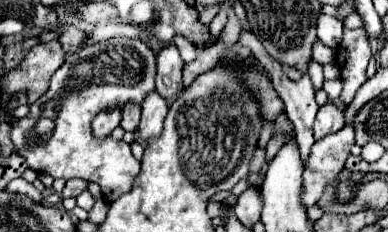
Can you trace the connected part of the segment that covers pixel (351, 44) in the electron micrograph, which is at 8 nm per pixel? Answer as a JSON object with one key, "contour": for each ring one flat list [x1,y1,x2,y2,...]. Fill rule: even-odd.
{"contour":[[358,28,358,30,344,30,344,38,338,46,338,68,342,72,342,94,340,102,348,106,358,92,358,88,368,80,366,76,366,66,372,57,368,34]]}

